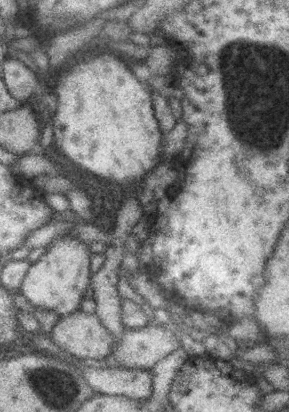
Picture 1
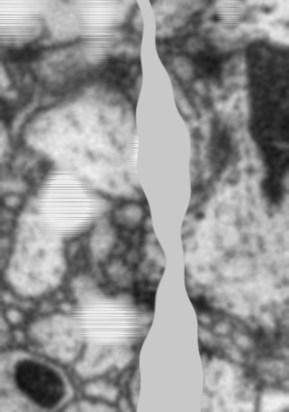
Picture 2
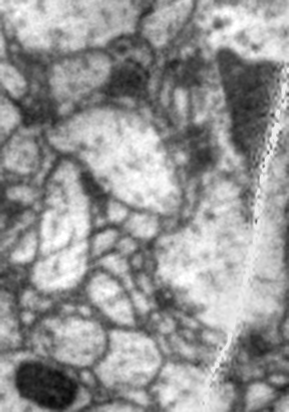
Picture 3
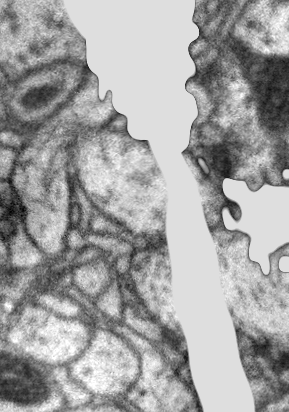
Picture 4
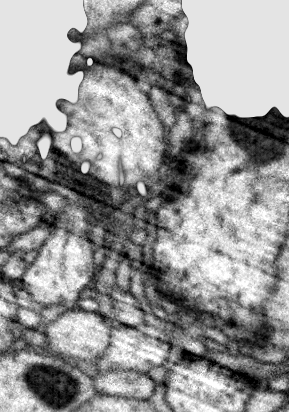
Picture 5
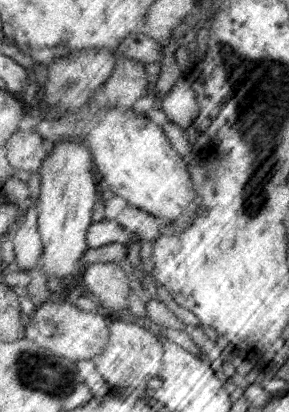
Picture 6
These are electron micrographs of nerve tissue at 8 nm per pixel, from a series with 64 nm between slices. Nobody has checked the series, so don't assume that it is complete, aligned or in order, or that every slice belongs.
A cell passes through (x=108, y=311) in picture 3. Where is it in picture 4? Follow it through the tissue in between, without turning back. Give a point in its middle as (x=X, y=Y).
(x=93, y=280)

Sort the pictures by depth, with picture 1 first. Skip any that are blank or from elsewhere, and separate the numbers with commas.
1, 5, 2, 3, 6, 4

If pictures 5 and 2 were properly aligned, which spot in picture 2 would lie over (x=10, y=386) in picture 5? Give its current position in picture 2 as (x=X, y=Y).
(x=5, y=387)

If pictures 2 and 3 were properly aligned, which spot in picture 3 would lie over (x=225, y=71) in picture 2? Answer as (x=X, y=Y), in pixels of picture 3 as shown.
(x=202, y=81)

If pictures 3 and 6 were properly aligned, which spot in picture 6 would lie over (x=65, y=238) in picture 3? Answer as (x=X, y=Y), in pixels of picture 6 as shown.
(x=66, y=231)

